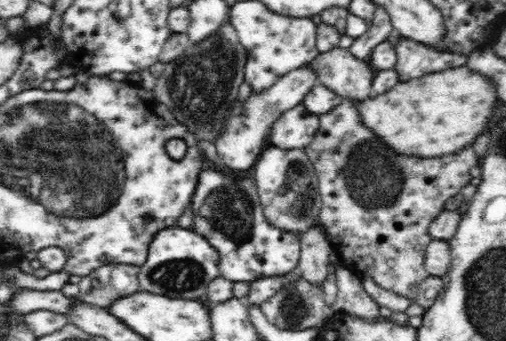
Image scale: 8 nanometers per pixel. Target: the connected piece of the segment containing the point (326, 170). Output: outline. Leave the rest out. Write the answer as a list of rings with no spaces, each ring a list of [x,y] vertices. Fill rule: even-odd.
[[[344,99],[330,113],[318,117],[317,135],[304,147],[315,166],[321,194],[318,225],[324,227],[333,250],[341,257],[343,268],[358,277],[368,275],[379,287],[414,300],[418,296],[419,284],[430,276],[424,264],[427,245],[433,240],[429,225],[445,210],[445,201],[459,194],[471,182],[470,170],[480,163],[477,153],[472,145],[441,157],[397,153],[364,123],[362,113],[351,99]]]

